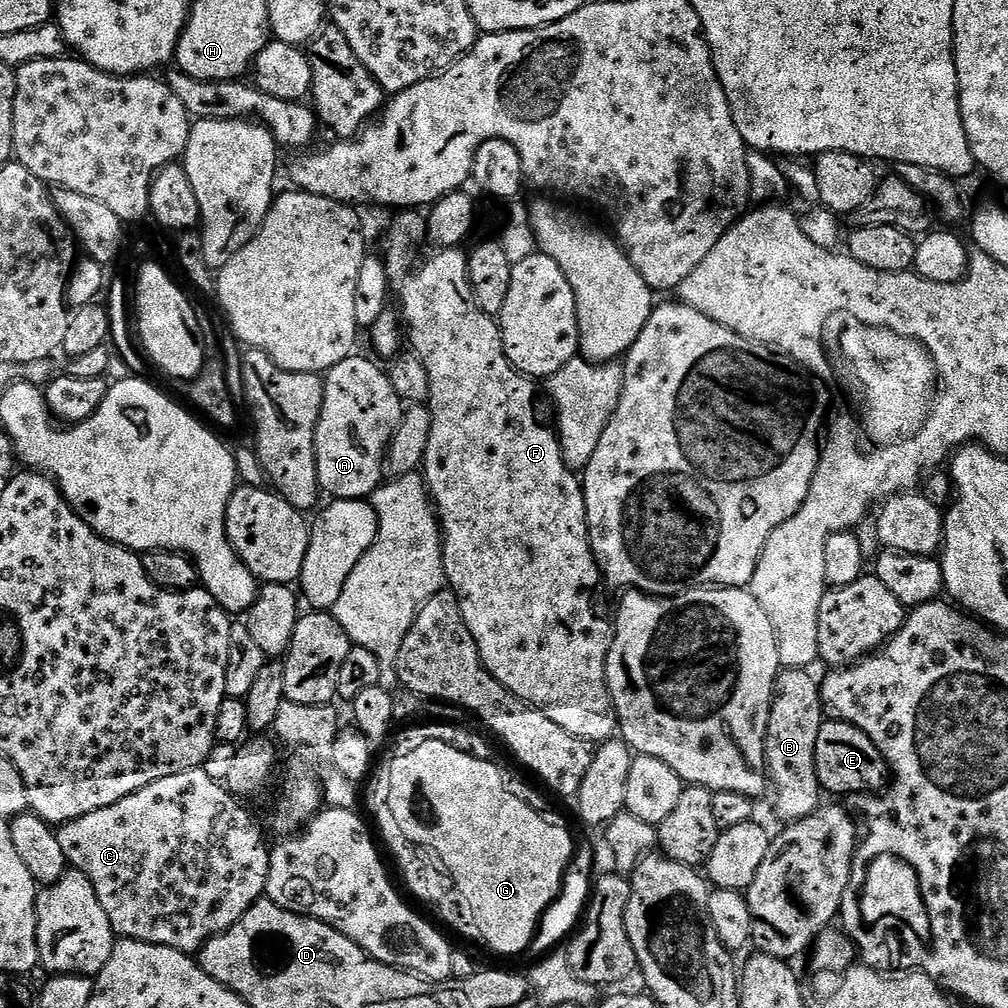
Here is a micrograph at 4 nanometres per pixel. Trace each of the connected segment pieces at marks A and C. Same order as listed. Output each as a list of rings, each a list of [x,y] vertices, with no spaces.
[[[359,354],[347,356],[324,376],[322,414],[316,423],[316,465],[321,489],[337,500],[363,500],[380,487],[386,476],[388,444],[404,416],[406,404],[394,390],[391,375],[372,360]]]
[[[203,767],[191,768],[182,774],[170,774],[170,778],[162,778],[158,782],[114,802],[114,806],[94,810],[82,818],[74,818],[70,822],[61,824],[55,829],[55,834],[58,843],[62,845],[62,854],[66,854],[69,865],[75,871],[86,874],[86,878],[90,878],[90,886],[94,886],[94,894],[98,894],[98,902],[102,902],[102,910],[106,910],[106,918],[110,918],[110,926],[117,937],[126,940],[141,940],[158,946],[170,946],[179,952],[196,954],[209,940],[230,930],[230,926],[234,926],[234,922],[238,922],[242,918],[242,914],[246,914],[246,910],[250,910],[250,906],[265,895],[268,887],[270,844],[264,841],[265,833],[262,828],[262,833],[260,833],[260,828],[252,821],[251,814],[240,804],[243,803],[233,796],[224,784],[211,780],[205,774]]]

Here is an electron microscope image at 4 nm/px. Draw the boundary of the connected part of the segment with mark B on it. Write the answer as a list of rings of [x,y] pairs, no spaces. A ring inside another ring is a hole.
[[[784,670],[781,671],[776,685],[776,694],[772,698],[772,708],[768,711],[768,729],[766,730],[766,742],[764,743],[764,763],[766,765],[766,775],[770,781],[771,787],[776,787],[776,812],[784,819],[784,822],[795,822],[806,818],[810,814],[814,814],[816,809],[821,807],[822,789],[818,782],[818,774],[816,773],[816,747],[818,746],[818,730],[822,730],[825,722],[824,707],[822,706],[822,698],[820,697],[820,686],[817,677],[812,677],[813,673],[808,670]]]

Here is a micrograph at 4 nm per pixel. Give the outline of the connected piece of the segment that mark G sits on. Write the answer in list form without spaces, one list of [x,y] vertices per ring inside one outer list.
[[[427,740],[425,744],[417,744],[409,752],[397,755],[391,763],[394,766],[392,771],[392,809],[395,811],[400,826],[404,828],[404,832],[407,832],[408,836],[412,836],[412,839],[420,840],[422,844],[432,844],[432,848],[437,848],[440,856],[444,856],[444,860],[448,860],[448,868],[452,868],[452,872],[456,872],[456,880],[460,880],[460,888],[464,888],[468,900],[472,900],[472,905],[478,909],[480,928],[484,928],[484,936],[488,936],[487,947],[491,951],[501,952],[504,956],[516,956],[519,952],[524,951],[527,953],[544,912],[560,893],[564,873],[573,858],[574,843],[572,844],[572,836],[568,833],[563,818],[530,785],[523,784],[518,777],[511,776],[506,769],[499,768],[499,763],[482,762],[478,758],[470,758],[470,754],[462,754],[462,750],[454,750],[454,746],[446,746],[446,742]]]

